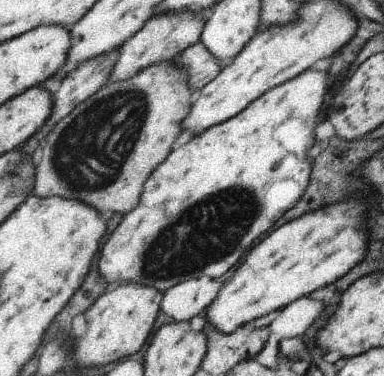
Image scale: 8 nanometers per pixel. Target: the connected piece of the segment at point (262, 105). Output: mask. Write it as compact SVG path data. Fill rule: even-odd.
M311 68L303 72L303 76L295 76L295 80L267 91L238 115L193 136L189 142L171 151L169 158L147 179L143 200L135 210L125 214L119 228L103 246L99 262L101 274L109 282L123 278L127 282L145 282L159 290L167 290L173 284L197 276L219 278L235 266L253 242L305 194L313 174L309 150L315 144L317 116L329 80L329 72Z

